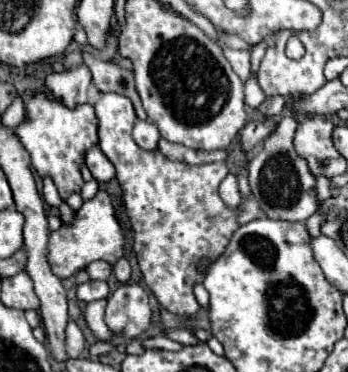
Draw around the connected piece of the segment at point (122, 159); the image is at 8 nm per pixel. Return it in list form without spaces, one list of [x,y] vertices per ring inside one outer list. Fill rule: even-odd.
[[[101,93],[93,107],[97,115],[99,149],[117,171],[143,279],[161,307],[177,315],[197,315],[199,303],[193,295],[193,285],[205,277],[205,273],[197,271],[197,263],[203,257],[215,261],[239,227],[237,211],[229,209],[217,193],[219,183],[227,177],[225,161],[187,165],[169,161],[161,151],[137,147],[131,137],[137,119],[133,103],[119,93]]]

